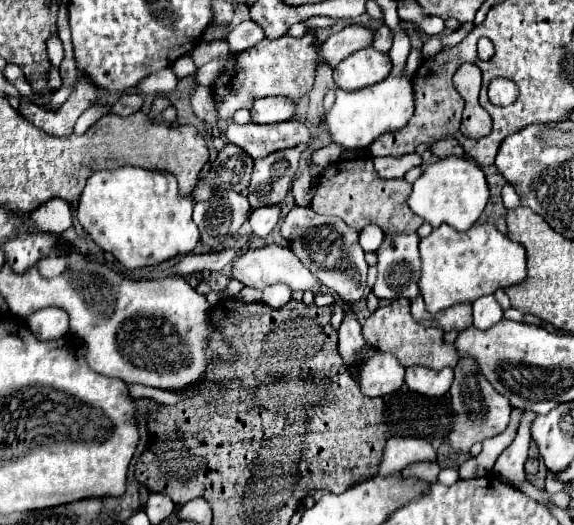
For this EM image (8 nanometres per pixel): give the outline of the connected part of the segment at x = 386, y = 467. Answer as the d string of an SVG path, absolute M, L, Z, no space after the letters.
M389 438L375 478L387 478L391 474L397 474L407 464L419 462L419 460L437 460L437 450L425 440Z

